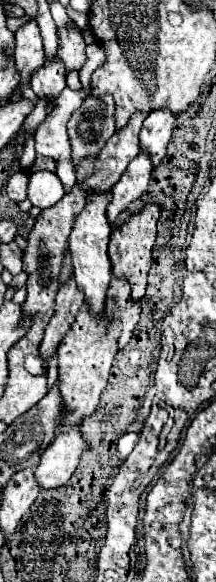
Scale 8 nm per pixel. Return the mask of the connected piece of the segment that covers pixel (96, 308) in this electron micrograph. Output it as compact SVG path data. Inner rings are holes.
M92 193L86 209L76 217L74 229L68 237L70 243L70 255L74 263L74 279L78 289L84 293L84 303L88 305L88 311L92 315L100 315L104 311L104 299L106 291L112 279L112 269L110 269L110 259L106 253L108 247L108 237L112 233L108 221L106 221L106 205L110 203L110 193Z

